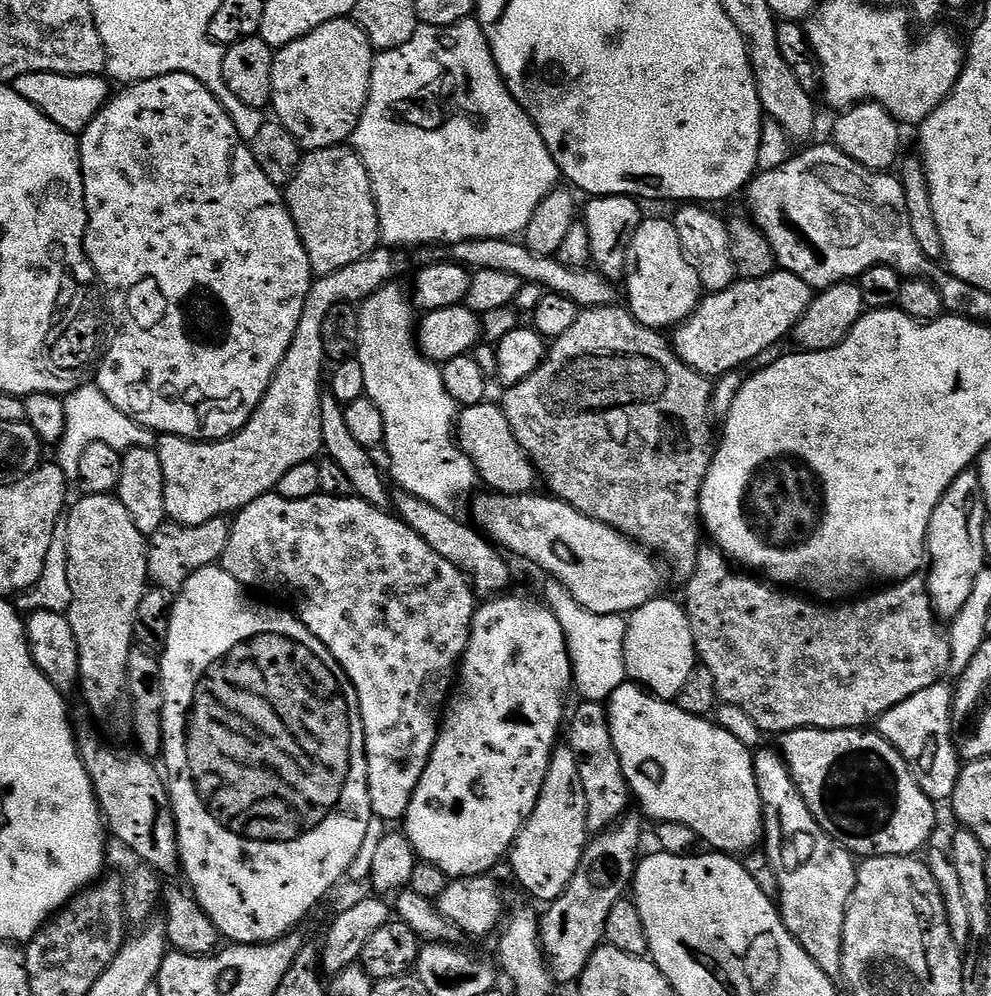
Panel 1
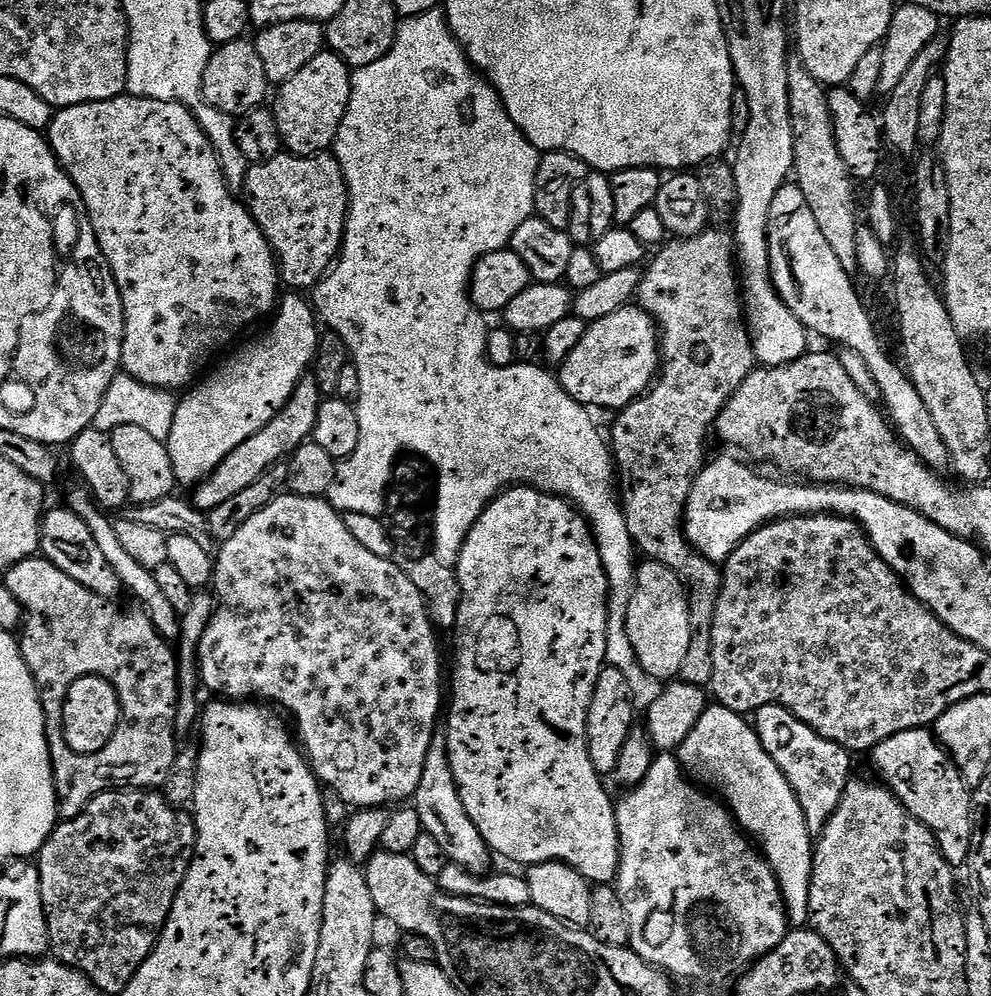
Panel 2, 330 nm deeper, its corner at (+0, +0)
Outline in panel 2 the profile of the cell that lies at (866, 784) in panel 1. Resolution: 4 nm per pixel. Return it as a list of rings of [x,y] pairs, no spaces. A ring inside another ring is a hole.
[[[928,728],[894,734],[894,738],[886,738],[886,742],[872,749],[870,759],[879,783],[890,789],[922,826],[932,831],[944,861],[954,870],[963,869],[972,845],[972,793],[935,735]]]

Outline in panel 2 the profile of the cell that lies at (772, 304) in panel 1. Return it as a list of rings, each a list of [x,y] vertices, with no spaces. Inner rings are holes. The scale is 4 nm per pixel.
[[[639,306],[614,310],[606,318],[593,320],[570,358],[559,365],[560,385],[570,398],[593,409],[627,408],[652,387],[662,367],[660,337],[652,315]]]

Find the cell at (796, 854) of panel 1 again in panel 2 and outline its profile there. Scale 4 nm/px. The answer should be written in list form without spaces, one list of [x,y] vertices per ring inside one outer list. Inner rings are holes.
[[[777,704],[757,708],[754,713],[754,727],[766,754],[774,758],[786,782],[790,782],[802,806],[802,814],[806,818],[810,834],[813,838],[819,837],[821,830],[830,822],[834,810],[838,810],[838,802],[842,802],[850,779],[848,771],[852,768],[853,757],[847,748],[822,738],[814,730],[810,730],[806,722]]]

